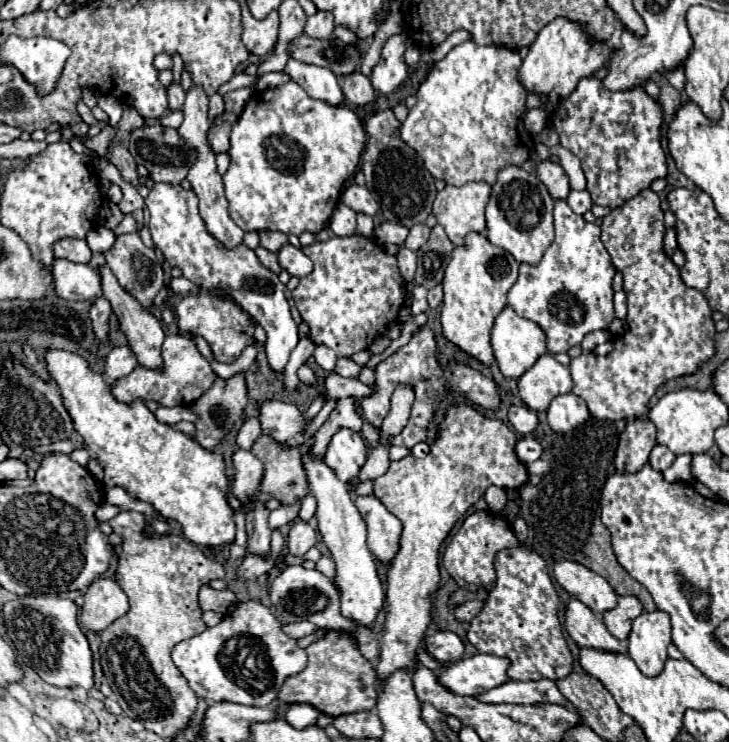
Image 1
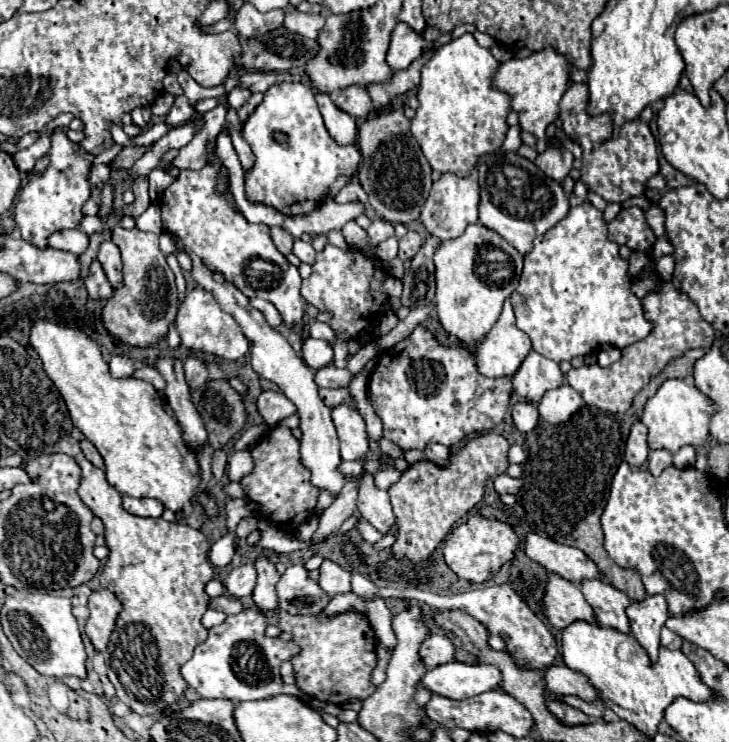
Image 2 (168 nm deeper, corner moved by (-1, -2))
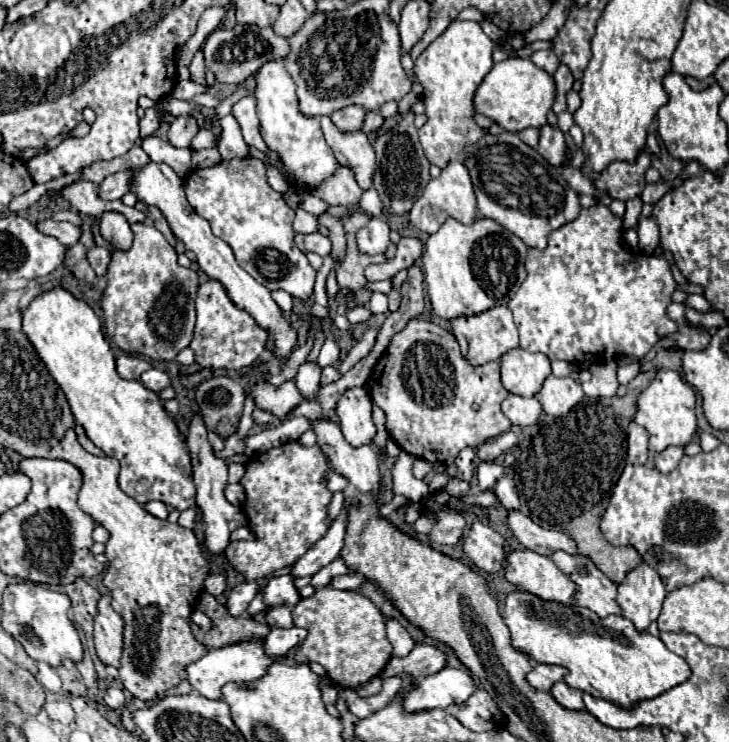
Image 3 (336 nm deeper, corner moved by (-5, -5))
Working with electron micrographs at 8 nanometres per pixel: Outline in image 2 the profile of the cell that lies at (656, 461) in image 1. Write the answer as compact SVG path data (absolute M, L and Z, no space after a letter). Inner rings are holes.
M650 450L648 454L648 466L650 466L650 472L652 476L660 476L664 468L668 468L672 464L672 452L668 450Z

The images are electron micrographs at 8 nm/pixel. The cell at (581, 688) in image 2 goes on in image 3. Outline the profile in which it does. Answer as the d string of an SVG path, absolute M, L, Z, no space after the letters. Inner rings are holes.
M538 663L528 675L528 683L538 689L538 691L550 691L552 689L552 683L556 681L562 681L562 677L568 675L568 671L560 665L544 665L544 663Z

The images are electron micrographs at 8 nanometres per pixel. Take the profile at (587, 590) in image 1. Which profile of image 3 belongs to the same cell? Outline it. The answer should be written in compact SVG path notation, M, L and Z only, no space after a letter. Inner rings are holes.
M520 511L508 513L508 527L512 529L514 537L530 551L536 551L538 555L550 557L552 551L568 551L568 555L576 555L576 543L568 539L568 535L558 531L548 531L536 525L530 517L522 515Z

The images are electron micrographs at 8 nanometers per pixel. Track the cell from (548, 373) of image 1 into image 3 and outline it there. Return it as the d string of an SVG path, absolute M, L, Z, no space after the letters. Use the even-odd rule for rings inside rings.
M512 349L500 359L502 385L520 397L534 397L544 379L552 375L550 359L540 353L528 353L524 349Z

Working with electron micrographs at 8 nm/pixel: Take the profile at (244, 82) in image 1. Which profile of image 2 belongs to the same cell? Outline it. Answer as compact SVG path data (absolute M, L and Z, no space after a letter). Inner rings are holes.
M184 68L178 72L178 82L182 84L184 88L184 94L188 98L188 102L194 106L196 102L200 100L206 100L206 98L214 98L214 96L222 96L224 94L224 86L212 86L212 88L204 88L200 86Z

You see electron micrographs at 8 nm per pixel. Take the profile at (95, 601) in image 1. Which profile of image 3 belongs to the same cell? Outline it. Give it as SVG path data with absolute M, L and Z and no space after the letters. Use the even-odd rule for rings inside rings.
M110 595L98 601L98 615L94 619L94 645L102 663L118 667L122 653L122 617L112 609Z

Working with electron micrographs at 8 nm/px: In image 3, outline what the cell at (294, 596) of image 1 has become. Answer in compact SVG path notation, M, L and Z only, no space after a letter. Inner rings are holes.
M294 575L272 577L264 587L264 603L266 605L288 605L288 607L294 607L296 603L300 603L302 597L294 581L296 581Z

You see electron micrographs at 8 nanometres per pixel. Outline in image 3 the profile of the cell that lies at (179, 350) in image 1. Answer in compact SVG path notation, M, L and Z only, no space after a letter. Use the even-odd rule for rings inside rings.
M150 369L150 371L146 371L142 377L140 377L140 381L148 387L148 389L152 389L152 391L162 391L162 389L166 389L166 387L170 387L170 379L168 379L168 375L164 373L164 371L160 371L160 369Z

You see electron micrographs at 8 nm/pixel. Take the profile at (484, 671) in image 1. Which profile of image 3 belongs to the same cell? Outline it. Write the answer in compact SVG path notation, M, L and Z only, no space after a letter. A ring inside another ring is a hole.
M444 667L436 675L422 679L414 691L406 693L404 711L446 709L452 703L464 703L474 691L476 683L466 671Z

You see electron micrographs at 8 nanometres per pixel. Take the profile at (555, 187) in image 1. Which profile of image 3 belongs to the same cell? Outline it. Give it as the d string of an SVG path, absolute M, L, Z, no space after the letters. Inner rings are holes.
M550 125L540 127L538 151L540 155L544 155L544 159L548 159L548 163L552 163L554 167L562 167L562 163L566 161L564 133L558 127L550 127Z

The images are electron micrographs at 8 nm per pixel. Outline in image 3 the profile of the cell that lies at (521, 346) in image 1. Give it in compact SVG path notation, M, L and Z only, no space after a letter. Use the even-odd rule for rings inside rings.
M492 307L480 315L458 317L452 321L452 327L454 327L454 335L460 343L462 355L472 365L484 365L490 361L500 361L500 355L504 355L504 351L512 351L518 347L516 325L512 319L512 311L508 307Z

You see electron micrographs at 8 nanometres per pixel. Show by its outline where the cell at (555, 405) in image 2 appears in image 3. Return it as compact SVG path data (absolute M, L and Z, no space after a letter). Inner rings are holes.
M550 375L544 381L542 389L536 395L544 413L552 415L552 417L566 415L574 405L578 405L582 401L582 397L584 397L584 393L582 393L580 383L576 383L572 377L558 379L554 375Z

